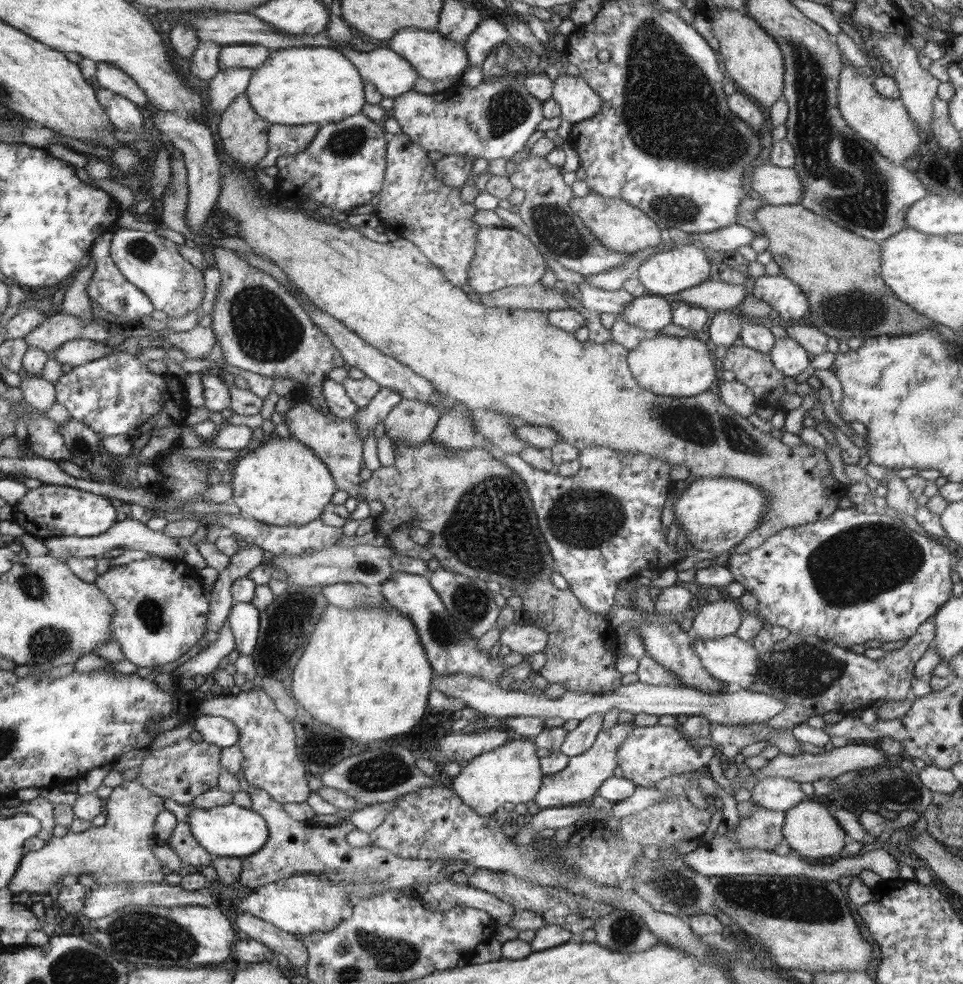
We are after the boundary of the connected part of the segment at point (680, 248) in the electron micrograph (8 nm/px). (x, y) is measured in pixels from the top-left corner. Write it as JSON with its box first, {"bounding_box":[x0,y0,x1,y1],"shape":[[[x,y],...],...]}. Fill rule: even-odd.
{"bounding_box":[635,244,712,297],"shape":[[[678,244],[672,249],[660,251],[647,258],[637,269],[635,277],[644,285],[648,294],[671,297],[708,281],[710,268],[712,266],[710,266],[706,254],[700,250],[700,247],[695,247],[692,244]]]}

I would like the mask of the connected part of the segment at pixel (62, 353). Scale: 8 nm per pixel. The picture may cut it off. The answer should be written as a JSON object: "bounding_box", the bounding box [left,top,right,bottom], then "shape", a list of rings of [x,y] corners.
{"bounding_box":[51,340,113,367],"shape":[[[71,340],[52,351],[51,354],[60,364],[70,364],[70,366],[76,367],[105,357],[110,354],[110,347],[113,346],[108,347],[106,343],[94,340]]]}

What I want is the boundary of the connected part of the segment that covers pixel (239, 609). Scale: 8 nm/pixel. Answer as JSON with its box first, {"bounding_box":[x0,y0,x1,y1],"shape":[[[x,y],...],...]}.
{"bounding_box":[227,602,260,654],"shape":[[[237,602],[232,606],[227,623],[235,638],[239,654],[251,654],[259,639],[260,611],[251,603]]]}

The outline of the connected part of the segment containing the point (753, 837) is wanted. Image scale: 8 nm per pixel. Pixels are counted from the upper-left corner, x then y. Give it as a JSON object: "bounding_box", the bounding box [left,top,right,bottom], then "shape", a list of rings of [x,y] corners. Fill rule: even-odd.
{"bounding_box":[727,803,787,850],"shape":[[[749,803],[752,805],[753,811],[750,817],[740,817],[741,821],[736,829],[727,830],[727,835],[732,836],[738,841],[739,847],[755,848],[760,850],[774,850],[776,846],[781,846],[780,842],[784,842],[785,838],[782,836],[782,824],[787,820],[786,811],[784,810],[768,810],[763,808],[761,804]]]}

